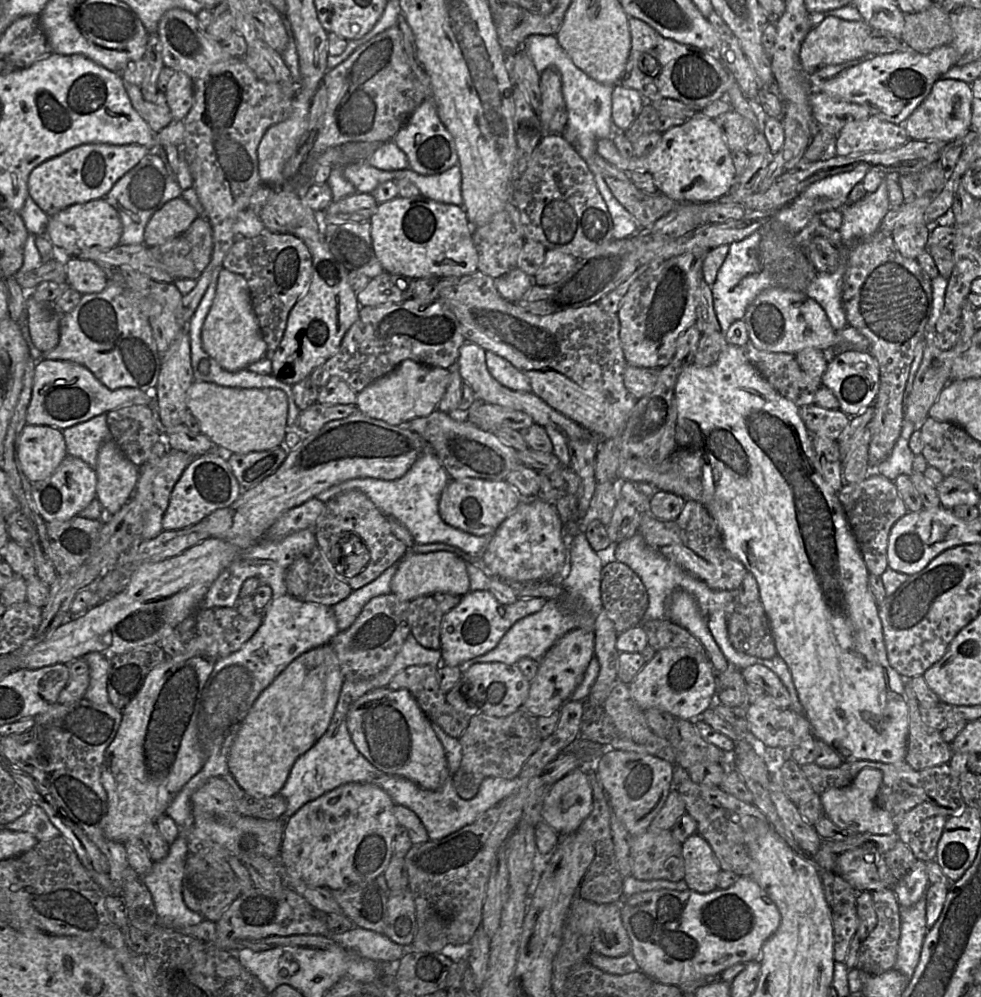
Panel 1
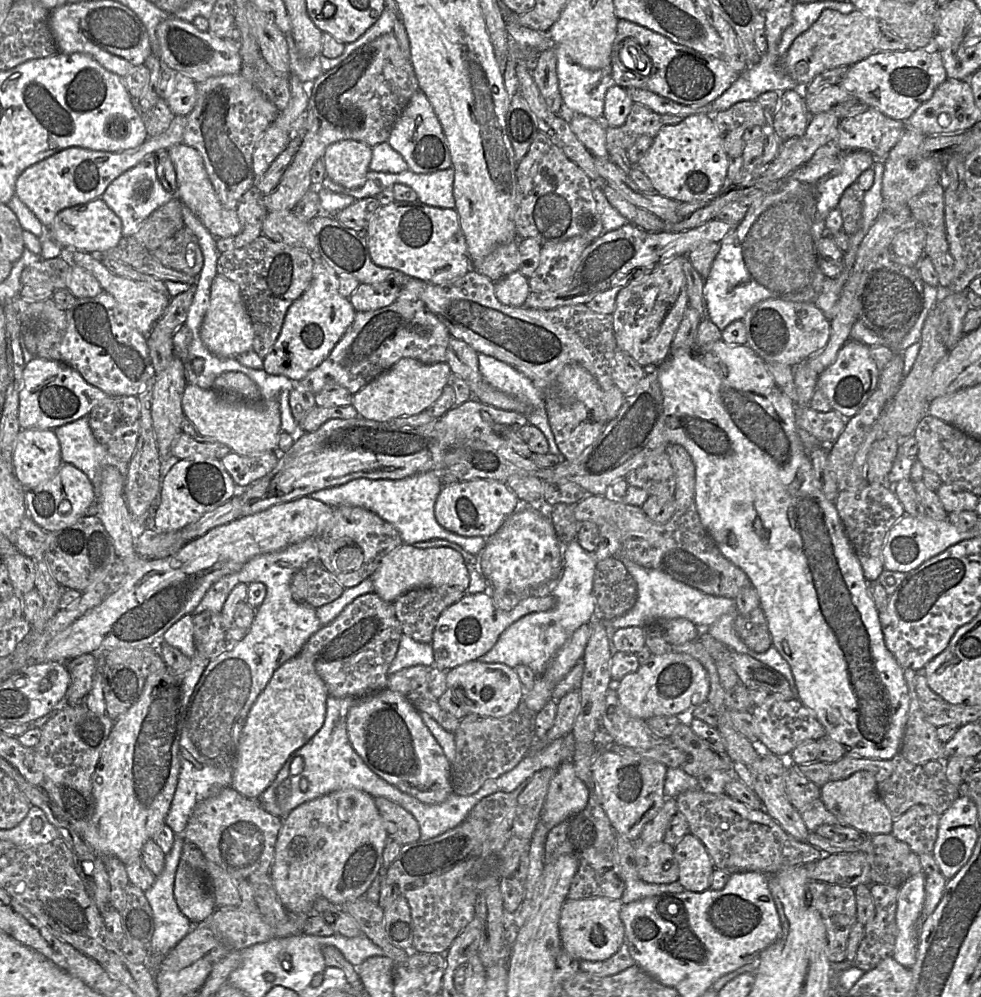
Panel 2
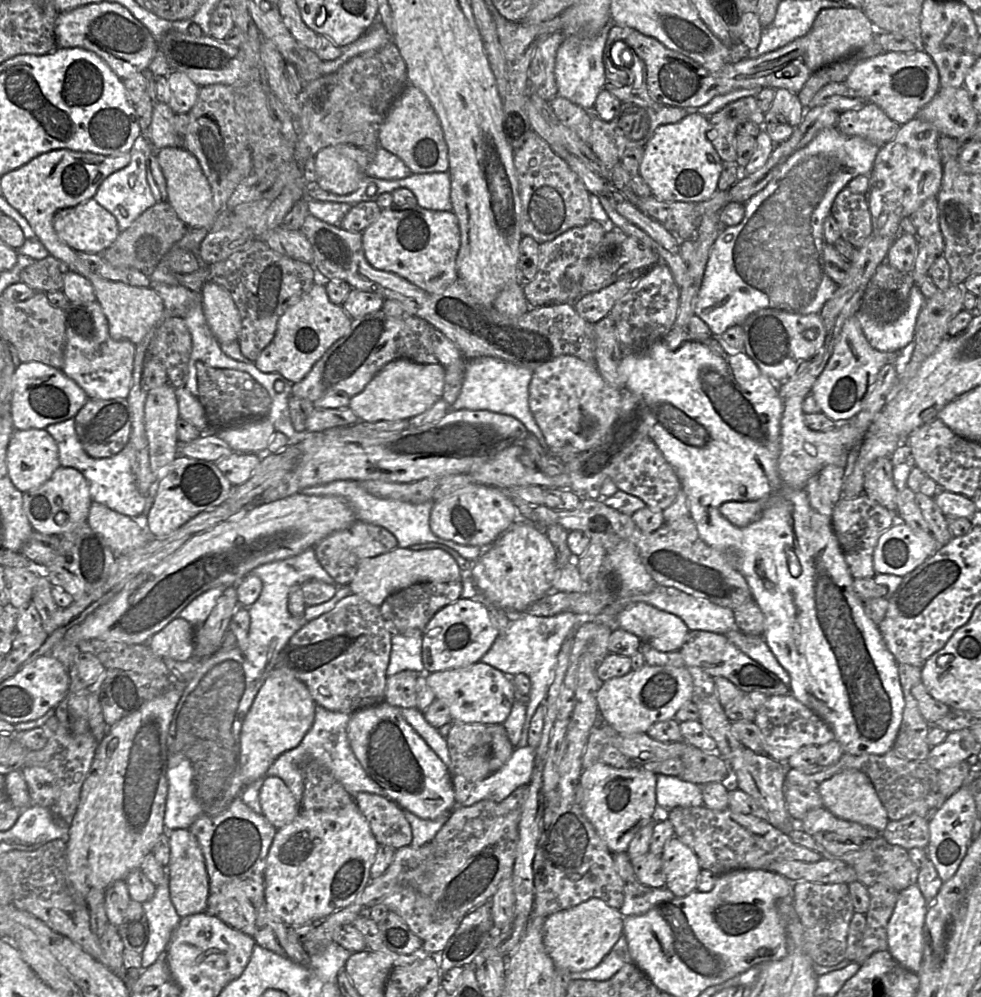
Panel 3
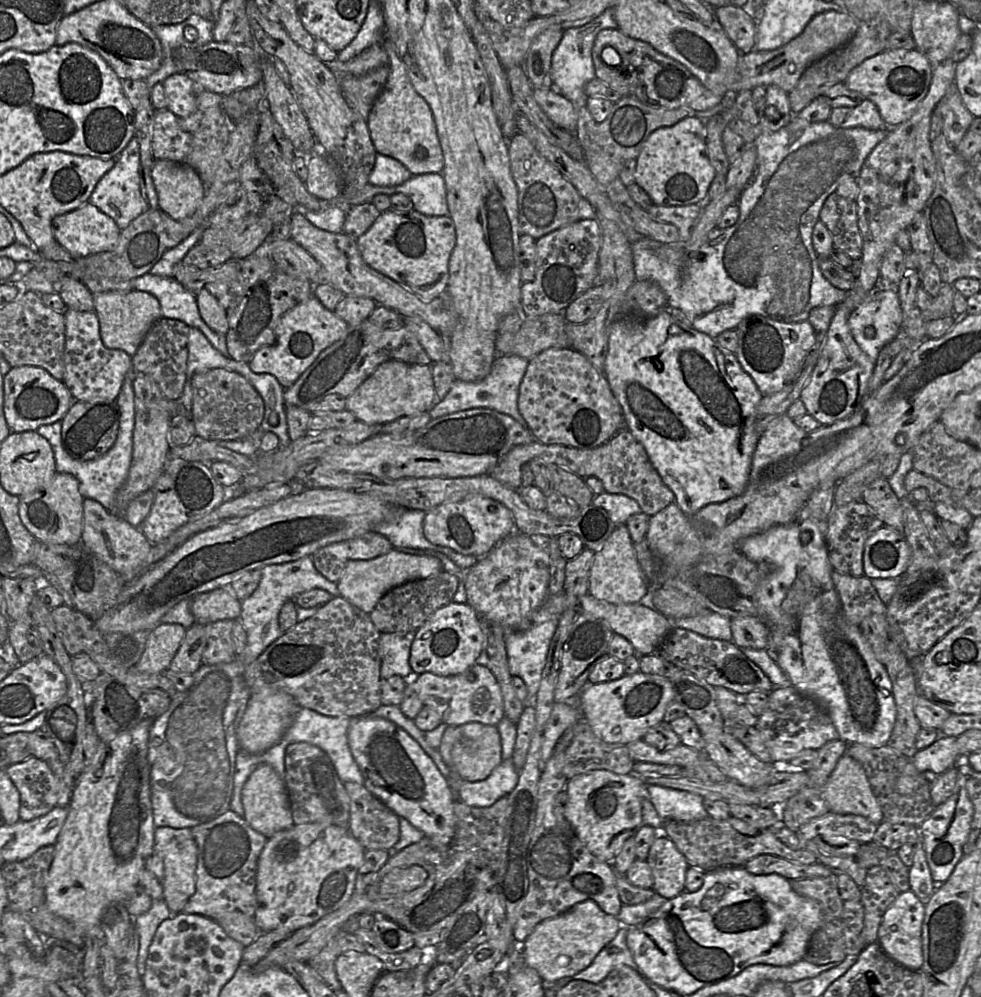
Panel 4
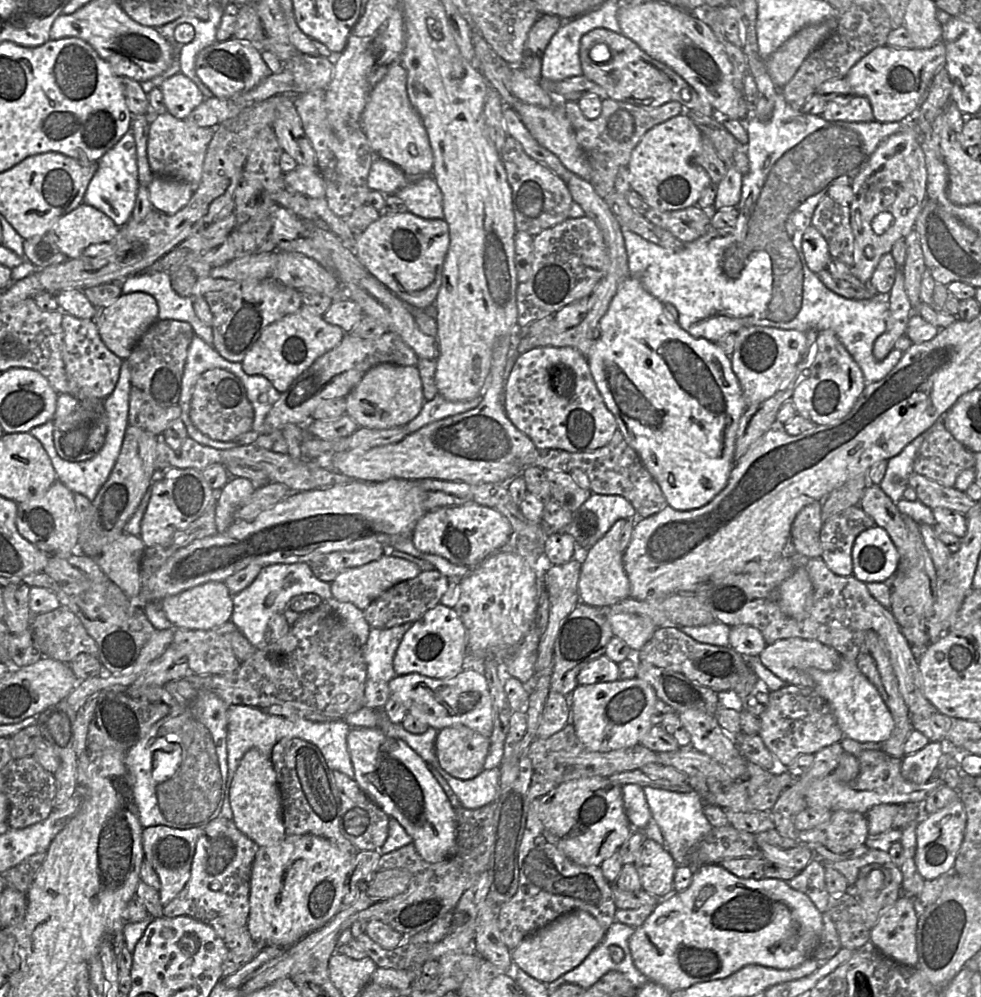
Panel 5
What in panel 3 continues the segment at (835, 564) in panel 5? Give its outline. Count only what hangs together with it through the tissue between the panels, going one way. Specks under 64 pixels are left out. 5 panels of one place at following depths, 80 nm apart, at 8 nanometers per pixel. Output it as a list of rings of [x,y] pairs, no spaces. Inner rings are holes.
[[[864,493],[853,499],[840,498],[831,514],[834,533],[854,579],[873,578],[873,552],[880,536],[898,521],[898,514],[870,499]]]

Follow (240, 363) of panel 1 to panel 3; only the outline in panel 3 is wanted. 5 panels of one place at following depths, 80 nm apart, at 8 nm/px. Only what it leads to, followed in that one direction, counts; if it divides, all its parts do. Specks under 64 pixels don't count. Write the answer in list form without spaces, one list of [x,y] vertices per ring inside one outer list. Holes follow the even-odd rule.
[[[209,281],[204,284],[200,296],[206,322],[217,341],[237,341],[241,319],[228,290]]]

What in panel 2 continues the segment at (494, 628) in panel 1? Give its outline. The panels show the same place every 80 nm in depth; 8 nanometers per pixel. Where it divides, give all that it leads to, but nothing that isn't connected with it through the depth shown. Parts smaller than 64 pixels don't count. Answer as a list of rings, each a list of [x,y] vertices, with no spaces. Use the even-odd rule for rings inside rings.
[[[485,592],[465,594],[460,601],[443,610],[438,618],[431,642],[434,652],[434,666],[447,671],[466,662],[478,660],[518,619],[533,612],[551,610],[556,604],[557,599],[553,595],[524,596],[510,611],[502,611],[495,607],[493,598]]]

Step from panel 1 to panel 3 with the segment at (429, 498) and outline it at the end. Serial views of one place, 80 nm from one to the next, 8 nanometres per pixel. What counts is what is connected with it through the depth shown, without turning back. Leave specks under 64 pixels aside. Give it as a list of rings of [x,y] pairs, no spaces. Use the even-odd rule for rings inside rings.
[[[338,480],[327,484],[307,487],[300,492],[305,495],[337,496],[343,499],[353,509],[357,520],[382,526],[389,530],[397,538],[398,547],[408,548],[415,544],[427,542],[440,543],[438,548],[444,550],[446,548],[455,549],[460,556],[472,562],[475,562],[481,553],[480,546],[460,545],[453,541],[445,541],[432,532],[429,521],[431,510],[435,503],[433,501],[413,504],[399,500],[379,498],[368,493],[355,480]]]

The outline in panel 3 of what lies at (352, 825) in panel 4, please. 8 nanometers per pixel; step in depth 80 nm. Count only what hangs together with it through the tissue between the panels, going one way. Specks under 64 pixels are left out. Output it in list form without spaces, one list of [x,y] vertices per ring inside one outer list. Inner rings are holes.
[[[369,792],[357,793],[352,798],[366,818],[379,845],[395,849],[410,845],[411,826],[403,809],[395,802]]]

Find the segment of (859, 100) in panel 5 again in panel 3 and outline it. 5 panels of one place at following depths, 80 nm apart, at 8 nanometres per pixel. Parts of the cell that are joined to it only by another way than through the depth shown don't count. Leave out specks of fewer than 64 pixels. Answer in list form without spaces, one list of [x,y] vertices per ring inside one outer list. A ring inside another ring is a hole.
[[[871,102],[859,110],[841,112],[836,126],[842,134],[862,137],[878,147],[891,141],[901,127]]]

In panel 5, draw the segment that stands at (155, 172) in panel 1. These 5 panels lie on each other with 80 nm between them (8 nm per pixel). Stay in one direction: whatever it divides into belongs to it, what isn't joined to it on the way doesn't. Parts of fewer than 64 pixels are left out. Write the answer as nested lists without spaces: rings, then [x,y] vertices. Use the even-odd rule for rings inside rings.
[[[131,129],[97,161],[97,165],[97,171],[85,191],[83,203],[100,210],[121,228],[131,219],[139,187],[136,146]]]

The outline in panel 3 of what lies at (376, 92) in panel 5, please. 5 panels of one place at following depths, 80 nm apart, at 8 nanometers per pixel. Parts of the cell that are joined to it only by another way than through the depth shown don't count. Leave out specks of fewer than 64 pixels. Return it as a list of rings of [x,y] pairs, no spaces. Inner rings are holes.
[[[410,83],[382,122],[378,132],[378,144],[399,157],[411,173],[448,171],[448,148],[438,117],[423,92]]]

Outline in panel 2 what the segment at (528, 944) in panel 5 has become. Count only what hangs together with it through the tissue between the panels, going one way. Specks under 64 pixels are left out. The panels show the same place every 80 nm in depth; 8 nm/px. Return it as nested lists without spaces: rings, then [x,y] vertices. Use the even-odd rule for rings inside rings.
[[[602,897],[566,900],[559,918],[561,949],[580,961],[608,959],[625,942],[624,926],[620,918],[621,909],[621,900]]]

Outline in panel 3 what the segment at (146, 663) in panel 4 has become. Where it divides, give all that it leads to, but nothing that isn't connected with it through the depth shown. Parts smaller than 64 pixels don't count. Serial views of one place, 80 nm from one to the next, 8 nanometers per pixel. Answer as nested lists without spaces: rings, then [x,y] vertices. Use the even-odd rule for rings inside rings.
[[[176,618],[148,641],[154,654],[162,659],[193,660],[194,627],[182,618]]]

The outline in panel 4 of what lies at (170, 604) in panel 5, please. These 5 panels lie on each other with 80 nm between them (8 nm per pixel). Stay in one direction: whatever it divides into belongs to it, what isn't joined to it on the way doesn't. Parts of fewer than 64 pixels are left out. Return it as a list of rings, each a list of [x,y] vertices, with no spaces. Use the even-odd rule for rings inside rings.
[[[218,588],[192,597],[190,610],[195,624],[235,620],[241,613],[241,601],[233,595],[229,588]]]

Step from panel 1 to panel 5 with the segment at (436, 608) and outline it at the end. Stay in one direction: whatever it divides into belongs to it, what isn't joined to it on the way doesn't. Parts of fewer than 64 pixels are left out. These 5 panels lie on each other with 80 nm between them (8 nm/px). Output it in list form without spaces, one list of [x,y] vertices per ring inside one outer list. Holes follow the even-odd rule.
[[[424,570],[412,579],[401,581],[377,597],[365,610],[364,617],[373,628],[387,629],[407,622],[414,623],[427,611],[440,604],[449,579],[437,570]]]

